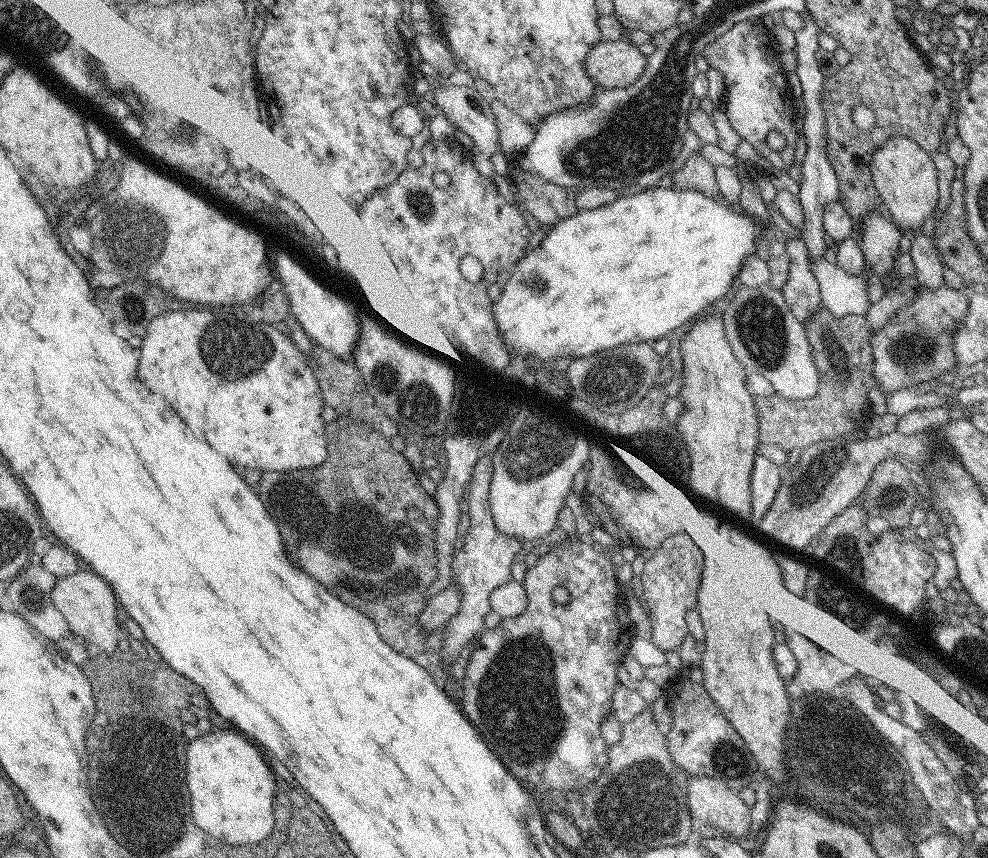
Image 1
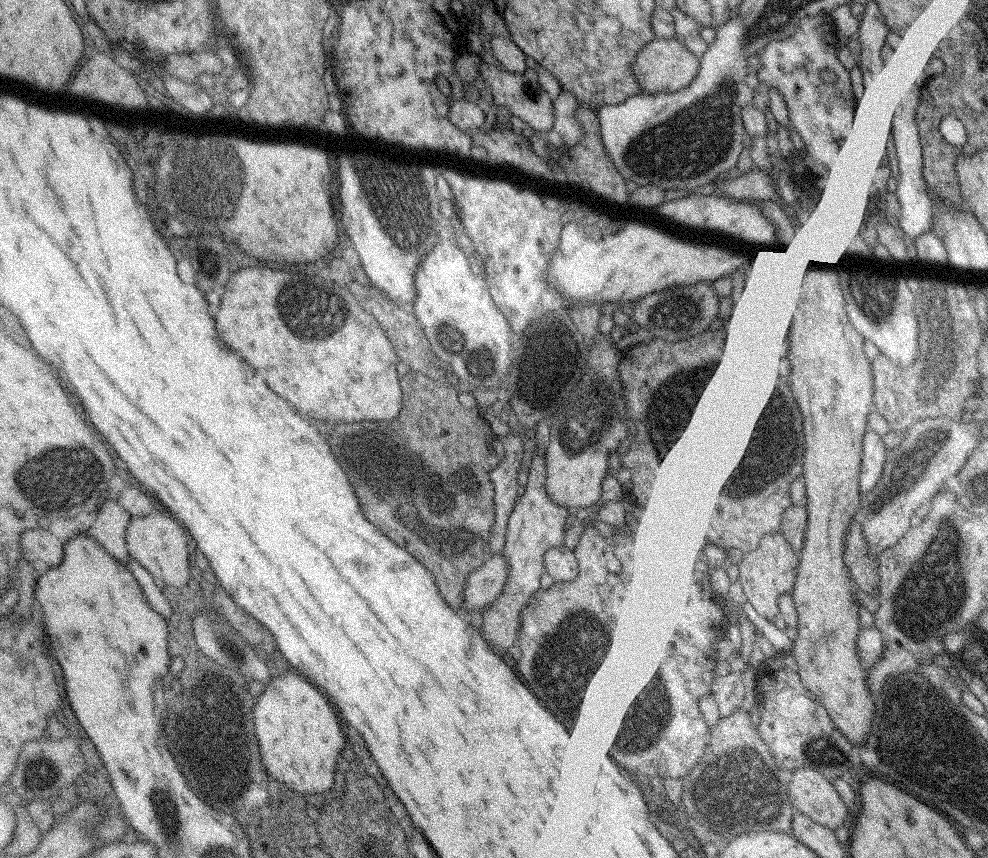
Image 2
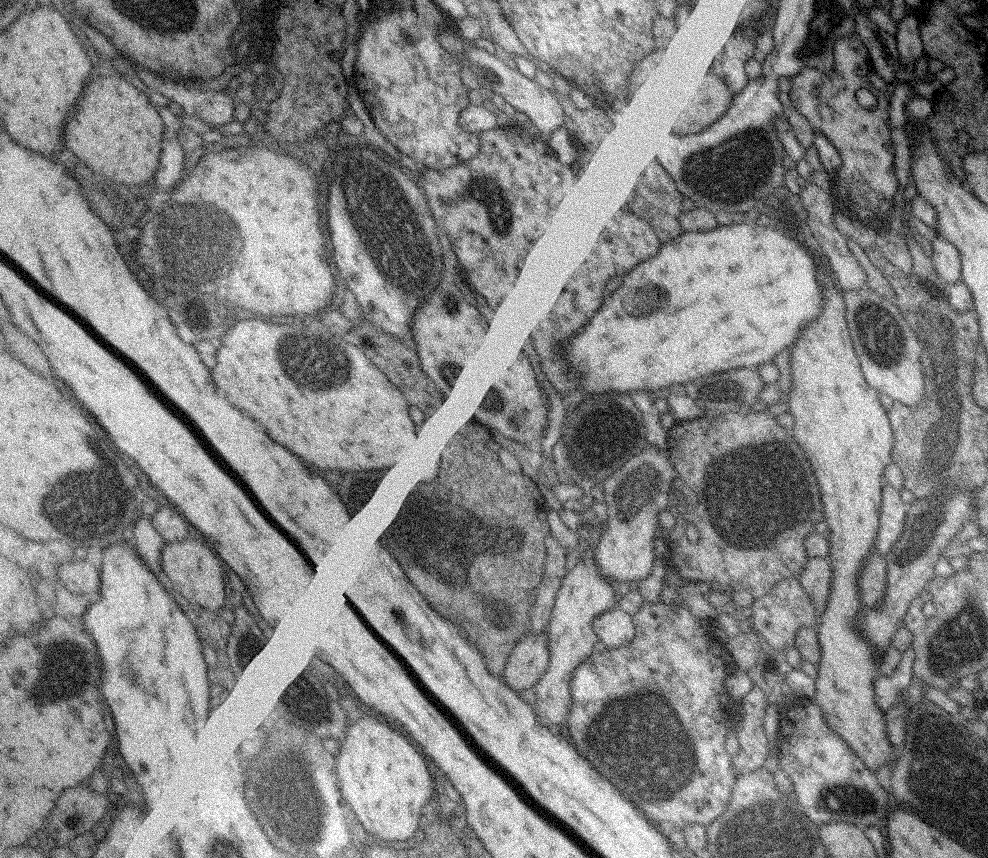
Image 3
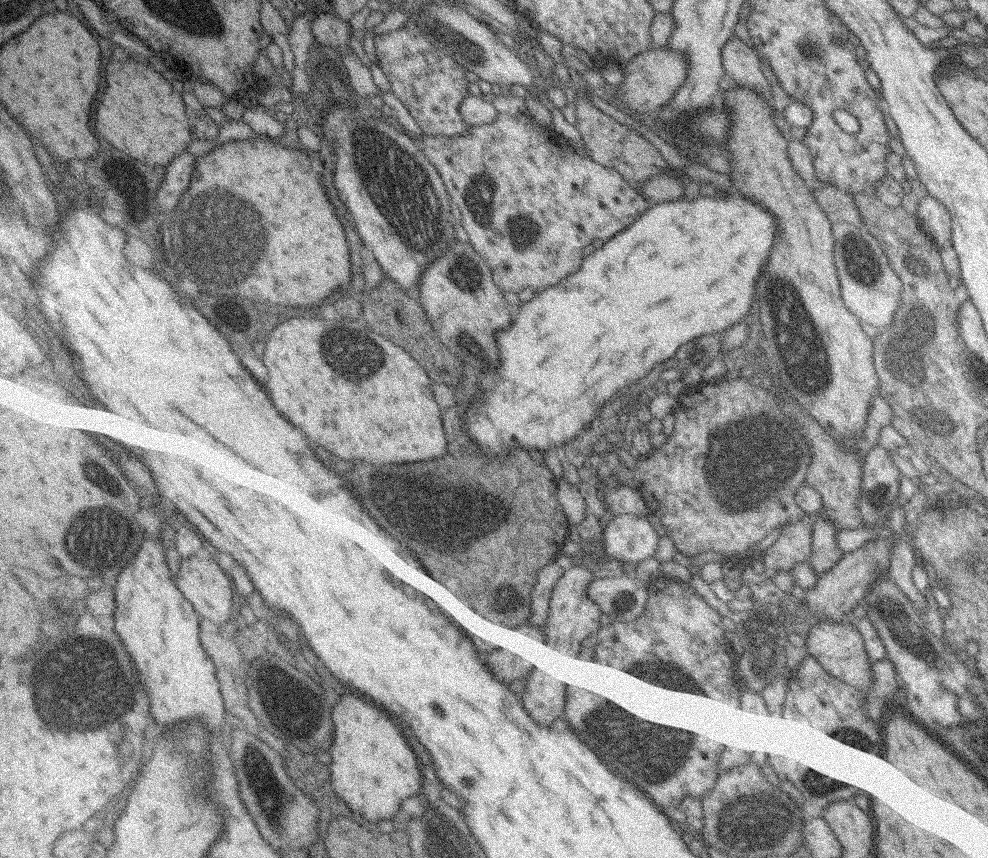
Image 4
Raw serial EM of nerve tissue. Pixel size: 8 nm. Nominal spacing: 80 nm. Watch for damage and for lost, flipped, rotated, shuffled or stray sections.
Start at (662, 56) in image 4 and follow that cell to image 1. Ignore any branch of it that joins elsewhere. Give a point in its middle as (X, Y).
(618, 65)

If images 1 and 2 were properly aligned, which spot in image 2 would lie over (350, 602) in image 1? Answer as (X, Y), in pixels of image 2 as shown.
(418, 553)

